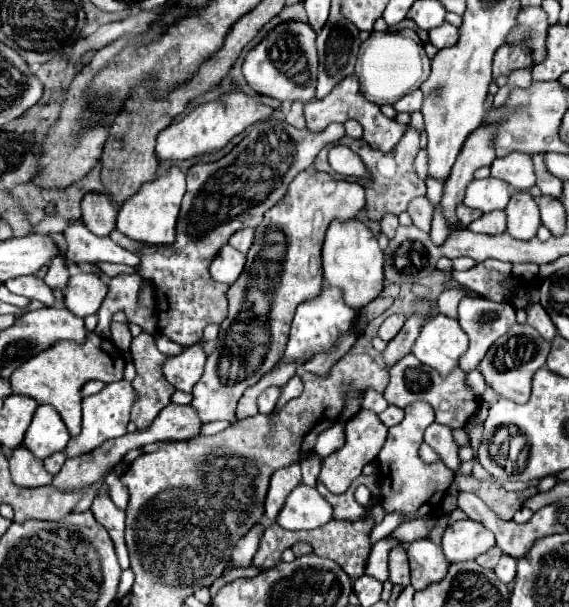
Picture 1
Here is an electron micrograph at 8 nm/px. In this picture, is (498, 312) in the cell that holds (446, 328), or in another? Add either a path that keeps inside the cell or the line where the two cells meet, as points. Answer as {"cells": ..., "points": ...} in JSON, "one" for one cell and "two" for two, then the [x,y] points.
{"cells":"two","points":[[457,318],[460,327],[462,327],[464,333],[466,333],[469,339],[468,350],[459,358],[458,367]]}

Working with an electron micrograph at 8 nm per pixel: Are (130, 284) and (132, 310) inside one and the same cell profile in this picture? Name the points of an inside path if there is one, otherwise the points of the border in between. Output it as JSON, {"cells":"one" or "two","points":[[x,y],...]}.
{"cells":"one","points":[[132,297]]}

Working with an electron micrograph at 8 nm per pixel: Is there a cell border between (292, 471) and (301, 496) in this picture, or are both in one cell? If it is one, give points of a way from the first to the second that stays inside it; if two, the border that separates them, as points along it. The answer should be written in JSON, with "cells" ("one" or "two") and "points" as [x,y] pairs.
{"cells":"two","points":[[275,522],[277,516],[280,514],[280,511],[284,508],[285,500],[296,487],[299,487],[302,484]]}

